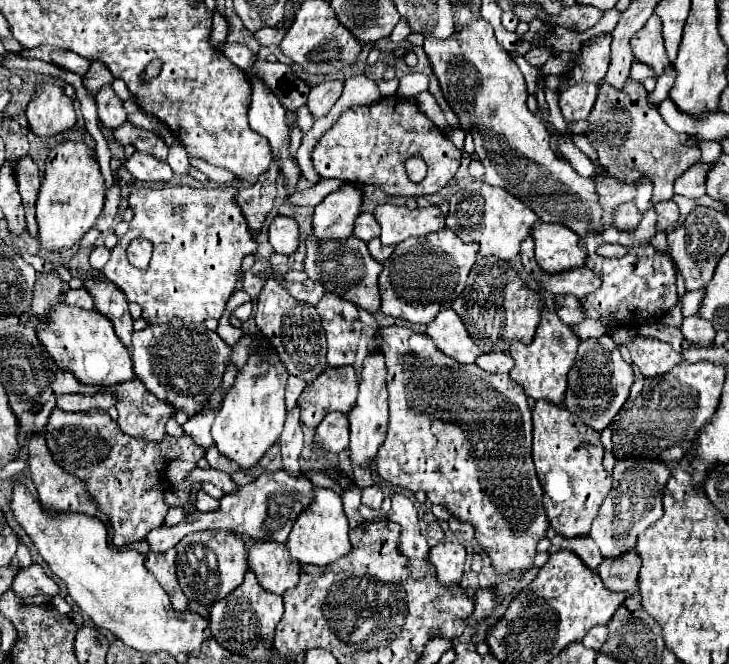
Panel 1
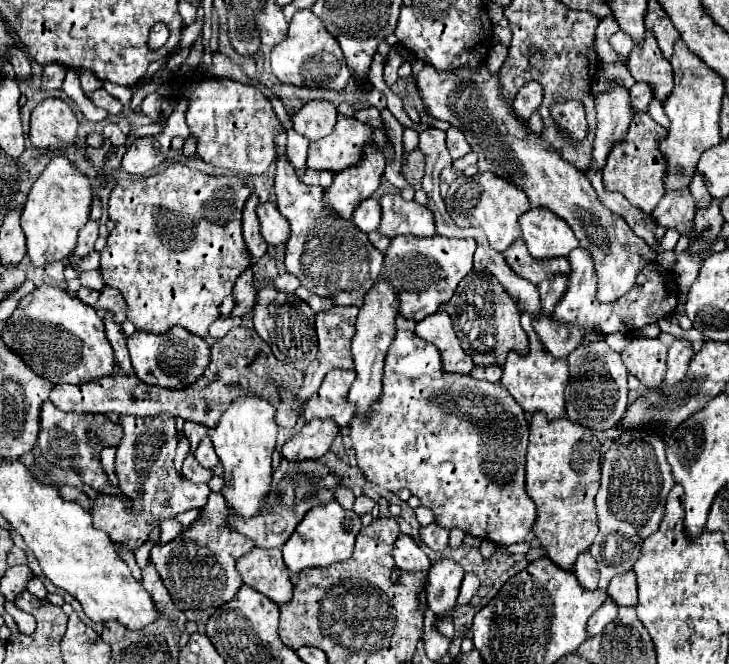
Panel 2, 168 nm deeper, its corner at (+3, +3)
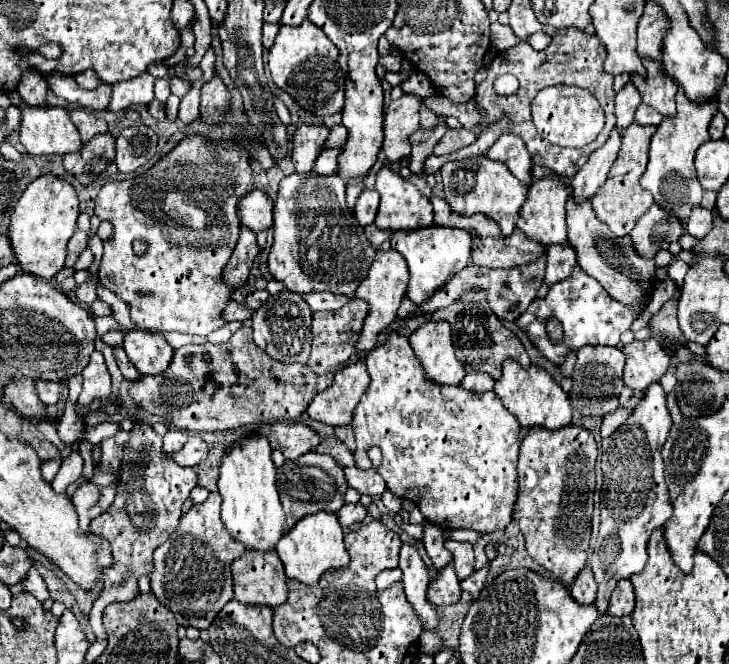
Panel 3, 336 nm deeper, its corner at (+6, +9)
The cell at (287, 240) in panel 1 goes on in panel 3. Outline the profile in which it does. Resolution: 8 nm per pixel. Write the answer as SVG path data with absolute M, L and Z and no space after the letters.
M253 190L239 200L237 216L239 216L241 226L253 230L255 234L259 234L263 230L271 230L271 226L273 226L273 200L265 192Z

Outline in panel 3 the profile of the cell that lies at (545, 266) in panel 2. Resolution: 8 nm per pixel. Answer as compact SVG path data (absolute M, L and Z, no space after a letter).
M431 196L431 204L435 210L435 224L437 226L457 226L463 228L467 232L475 232L479 236L479 246L471 252L471 264L475 266L487 266L487 268L517 268L523 264L529 264L533 260L537 260L539 256L545 254L545 246L537 244L535 240L529 240L523 236L523 232L519 228L513 230L511 236L503 236L499 226L493 224L493 220L487 220L485 214L473 214L473 216L459 216L457 212L451 210L451 206L447 202L443 202L437 196Z

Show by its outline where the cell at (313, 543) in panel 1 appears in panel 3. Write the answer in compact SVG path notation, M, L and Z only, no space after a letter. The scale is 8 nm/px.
M317 512L313 516L305 516L305 520L299 520L293 530L289 530L279 540L277 554L285 566L285 576L295 578L307 586L315 586L325 572L345 568L349 564L349 554L343 546L343 530L337 516L331 512Z

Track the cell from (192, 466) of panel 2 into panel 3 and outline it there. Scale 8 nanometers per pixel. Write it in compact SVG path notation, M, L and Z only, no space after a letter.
M169 430L165 436L163 436L163 450L165 452L177 452L179 446L183 446L187 440L187 432L181 432L181 430Z

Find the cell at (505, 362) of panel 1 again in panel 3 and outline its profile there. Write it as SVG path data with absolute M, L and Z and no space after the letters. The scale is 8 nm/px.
M467 374L461 382L461 386L469 392L489 392L493 390L493 384L495 380L491 376L485 376L485 374Z

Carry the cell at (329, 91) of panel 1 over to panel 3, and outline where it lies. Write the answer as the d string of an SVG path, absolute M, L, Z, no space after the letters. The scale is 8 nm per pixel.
M301 126L293 136L293 164L297 172L311 172L321 154L329 130L325 126Z

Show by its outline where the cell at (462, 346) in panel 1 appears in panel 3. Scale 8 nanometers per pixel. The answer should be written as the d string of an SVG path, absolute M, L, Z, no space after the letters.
M427 322L413 332L409 342L427 380L445 386L461 384L465 368L455 358L449 322Z

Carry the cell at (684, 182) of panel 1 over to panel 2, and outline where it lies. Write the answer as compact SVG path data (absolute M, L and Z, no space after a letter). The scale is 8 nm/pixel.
M668 190L664 194L664 198L658 202L652 216L654 216L658 226L676 228L680 232L684 230L688 234L688 230L692 230L692 218L694 218L694 196L692 196L692 192L690 190Z

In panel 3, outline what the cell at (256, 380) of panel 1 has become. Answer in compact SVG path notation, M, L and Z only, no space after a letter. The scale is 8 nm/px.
M243 436L237 438L231 450L221 460L221 522L227 532L247 550L271 552L285 534L285 512L275 486L275 474L277 468L271 460L271 448L263 436L261 440L245 440Z

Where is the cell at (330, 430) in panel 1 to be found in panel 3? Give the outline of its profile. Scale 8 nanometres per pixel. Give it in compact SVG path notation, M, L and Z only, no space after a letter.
M263 424L257 434L263 434L271 450L281 450L287 460L297 460L301 454L313 450L319 444L319 436L305 424Z

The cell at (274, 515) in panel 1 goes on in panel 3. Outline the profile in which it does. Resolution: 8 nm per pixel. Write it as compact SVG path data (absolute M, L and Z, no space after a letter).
M307 452L297 460L287 460L279 468L279 496L281 496L283 510L287 514L287 530L291 530L297 524L297 520L301 520L303 516L321 510L337 514L345 502L343 500L345 490L347 490L347 482L343 470L341 466L335 464L333 458L317 452Z

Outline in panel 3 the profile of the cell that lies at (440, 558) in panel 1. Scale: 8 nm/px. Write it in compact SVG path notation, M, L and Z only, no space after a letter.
M449 564L429 584L429 602L435 606L449 606L449 604L457 604L459 598L461 598L459 578L453 570L453 564Z

